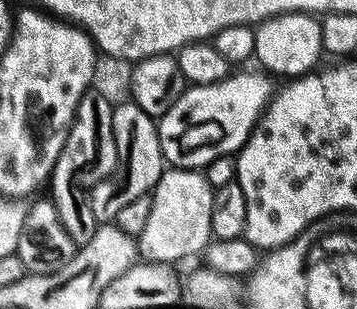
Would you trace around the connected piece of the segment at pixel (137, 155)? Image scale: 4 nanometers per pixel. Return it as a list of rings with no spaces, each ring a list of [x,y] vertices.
[[[129,99],[123,101],[123,105],[120,103],[114,105],[114,114],[112,115],[112,131],[118,152],[117,170],[90,192],[94,220],[98,223],[113,222],[114,216],[126,204],[132,203],[132,199],[140,199],[140,195],[150,193],[164,172],[157,120],[148,116],[133,101]]]

